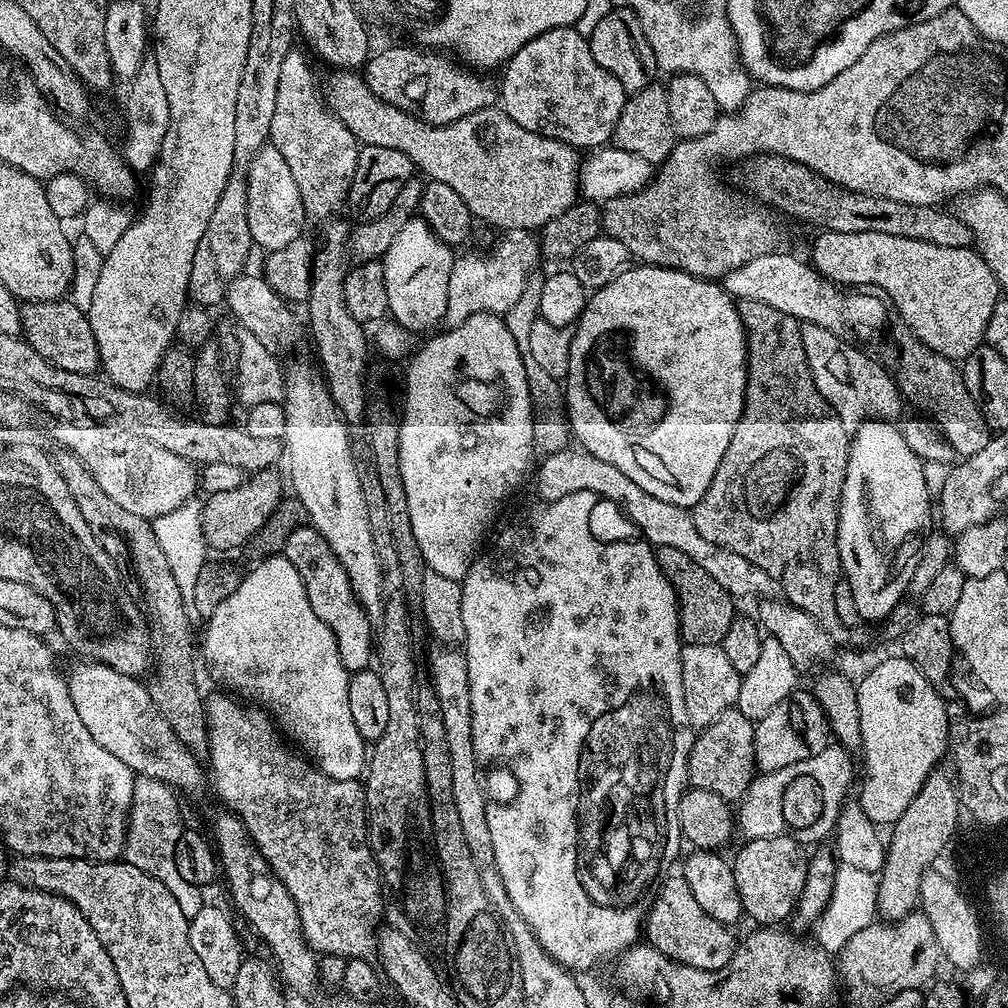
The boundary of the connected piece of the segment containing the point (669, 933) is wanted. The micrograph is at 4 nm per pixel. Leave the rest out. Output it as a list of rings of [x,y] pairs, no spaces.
[[[683,875],[670,876],[659,885],[644,921],[643,931],[646,933],[647,943],[679,964],[694,966],[698,970],[718,970],[726,966],[726,962],[730,962],[736,952],[737,941],[732,940],[728,933],[731,931],[710,918],[710,914],[706,914],[702,906],[698,906]]]

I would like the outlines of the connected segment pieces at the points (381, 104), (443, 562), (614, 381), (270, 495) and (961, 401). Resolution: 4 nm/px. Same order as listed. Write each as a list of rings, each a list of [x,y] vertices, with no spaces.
[[[350,70],[329,71],[328,81],[323,81],[322,95],[328,111],[332,112],[354,134],[361,145],[390,146],[390,150],[402,150],[411,158],[413,165],[425,172],[428,180],[446,182],[462,197],[462,202],[477,221],[505,228],[508,234],[532,234],[545,228],[558,214],[575,208],[578,203],[582,156],[571,144],[564,144],[549,136],[540,136],[518,126],[514,118],[504,112],[503,107],[483,108],[458,122],[450,124],[427,124],[425,120],[393,104],[388,104],[368,89],[363,75]]]
[[[483,312],[482,314],[474,314],[470,318],[466,318],[466,322],[462,322],[462,326],[457,328],[448,328],[444,330],[441,336],[436,336],[433,340],[428,340],[420,349],[417,347],[415,349],[414,355],[407,361],[408,372],[406,368],[406,379],[403,381],[402,387],[404,389],[404,411],[400,414],[400,446],[398,448],[398,460],[402,466],[402,486],[406,486],[406,506],[410,506],[410,526],[414,530],[414,538],[418,538],[418,546],[422,550],[422,558],[426,562],[429,572],[434,574],[442,574],[442,578],[454,578],[458,581],[463,581],[464,575],[470,570],[472,561],[476,559],[478,553],[481,551],[480,539],[488,532],[488,527],[492,524],[492,519],[500,512],[500,507],[511,498],[516,492],[516,487],[523,482],[524,479],[529,479],[530,473],[534,468],[534,460],[532,464],[532,452],[537,451],[537,446],[535,444],[535,424],[536,420],[534,415],[532,416],[532,405],[534,406],[534,399],[531,394],[530,389],[528,389],[528,382],[526,376],[526,366],[523,365],[522,354],[519,352],[518,342],[515,341],[514,336],[511,334],[510,330],[507,329],[507,322],[503,315],[497,314],[495,312]]]
[[[637,263],[629,266],[622,274],[618,274],[618,278],[614,278],[614,282],[595,289],[587,297],[584,312],[574,325],[570,346],[570,370],[566,377],[566,421],[575,443],[577,440],[580,443],[577,445],[583,451],[594,454],[594,458],[602,458],[602,462],[618,466],[618,470],[622,470],[622,474],[626,474],[630,482],[635,482],[639,488],[646,490],[646,494],[654,494],[654,498],[662,498],[662,502],[691,510],[702,498],[702,494],[706,494],[706,486],[710,486],[718,470],[718,462],[722,462],[722,454],[726,454],[726,446],[730,446],[734,430],[744,413],[744,395],[748,381],[748,340],[736,306],[737,301],[719,283],[691,276],[682,270],[659,268],[653,264]]]
[[[276,470],[257,472],[242,486],[234,490],[211,493],[207,497],[208,501],[203,501],[200,510],[202,534],[213,553],[232,552],[235,548],[243,549],[248,539],[258,534],[258,530],[262,530],[262,524],[270,518],[270,514],[274,514],[286,492],[285,481],[284,484],[280,481],[278,473]]]
[[[907,338],[900,344],[900,361],[894,368],[896,387],[901,397],[908,400],[925,417],[931,418],[938,425],[946,442],[953,448],[957,457],[963,458],[978,454],[982,446],[990,439],[990,429],[982,418],[970,390],[966,390],[963,371],[953,361],[942,354],[930,350],[915,338]]]

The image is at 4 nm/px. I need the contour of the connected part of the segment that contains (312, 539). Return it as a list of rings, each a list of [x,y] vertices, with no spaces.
[[[314,527],[299,528],[294,534],[290,534],[290,538],[286,538],[282,555],[304,579],[306,594],[310,598],[310,606],[314,606],[314,614],[318,614],[318,618],[322,618],[322,622],[330,626],[338,642],[338,658],[342,658],[342,666],[346,666],[349,674],[369,667],[374,660],[374,621],[358,602],[350,586],[350,578],[346,578],[346,570],[342,562],[338,562],[326,538]]]

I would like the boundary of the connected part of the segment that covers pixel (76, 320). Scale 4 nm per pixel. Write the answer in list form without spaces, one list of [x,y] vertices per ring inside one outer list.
[[[70,300],[27,301],[21,305],[20,316],[23,339],[52,365],[71,373],[88,375],[99,369],[100,355],[87,313],[78,310]]]

